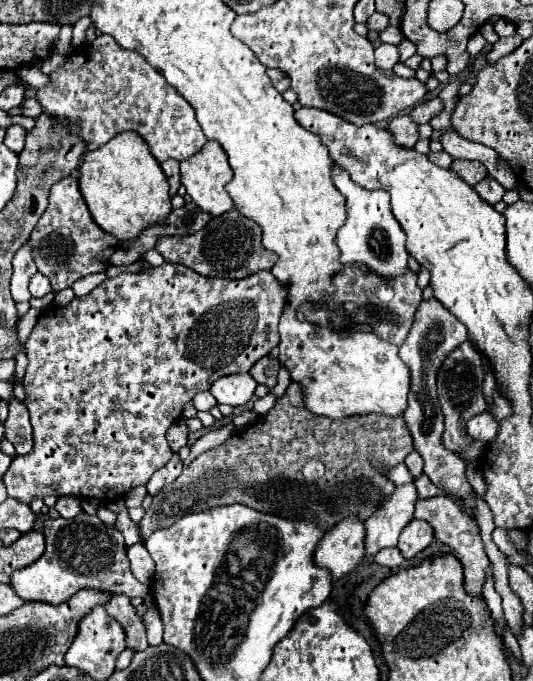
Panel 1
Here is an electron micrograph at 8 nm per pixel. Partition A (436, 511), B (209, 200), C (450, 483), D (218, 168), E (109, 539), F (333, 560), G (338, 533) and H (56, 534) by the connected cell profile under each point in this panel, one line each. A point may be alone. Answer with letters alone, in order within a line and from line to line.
A
B D
C
E H
F G

